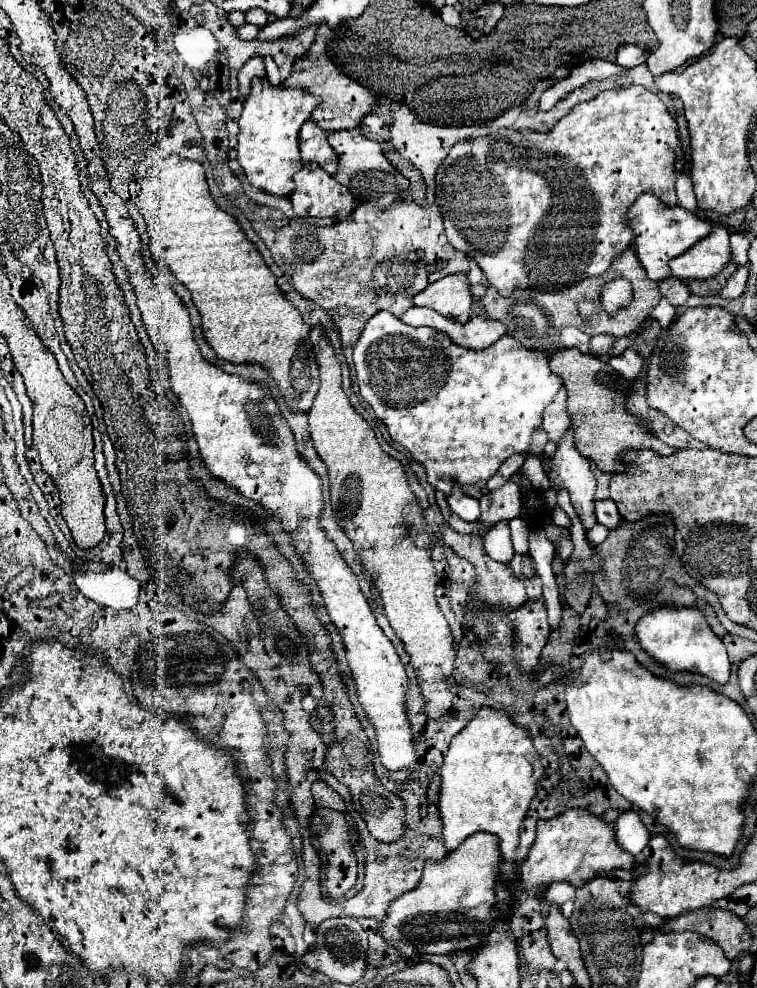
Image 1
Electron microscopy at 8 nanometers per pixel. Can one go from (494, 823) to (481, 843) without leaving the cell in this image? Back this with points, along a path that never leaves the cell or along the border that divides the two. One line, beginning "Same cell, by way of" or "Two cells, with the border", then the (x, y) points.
Two cells, with the border (447, 853), (452, 853), (466, 838), (476, 835), (478, 832), (485, 832), (498, 837), (501, 866), (496, 886), (496, 908), (499, 914)

